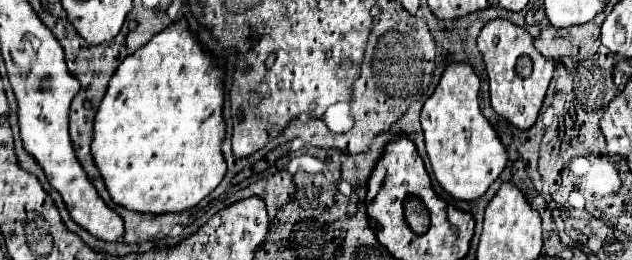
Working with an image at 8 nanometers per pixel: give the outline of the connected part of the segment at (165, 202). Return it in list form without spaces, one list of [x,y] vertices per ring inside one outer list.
[[[185,17],[157,33],[131,57],[125,57],[111,77],[103,105],[99,105],[95,115],[95,135],[91,143],[93,159],[115,203],[151,215],[181,213],[195,207],[221,183],[227,173],[227,163],[221,155],[221,143],[225,139],[223,77],[225,61],[215,59],[201,45]]]

